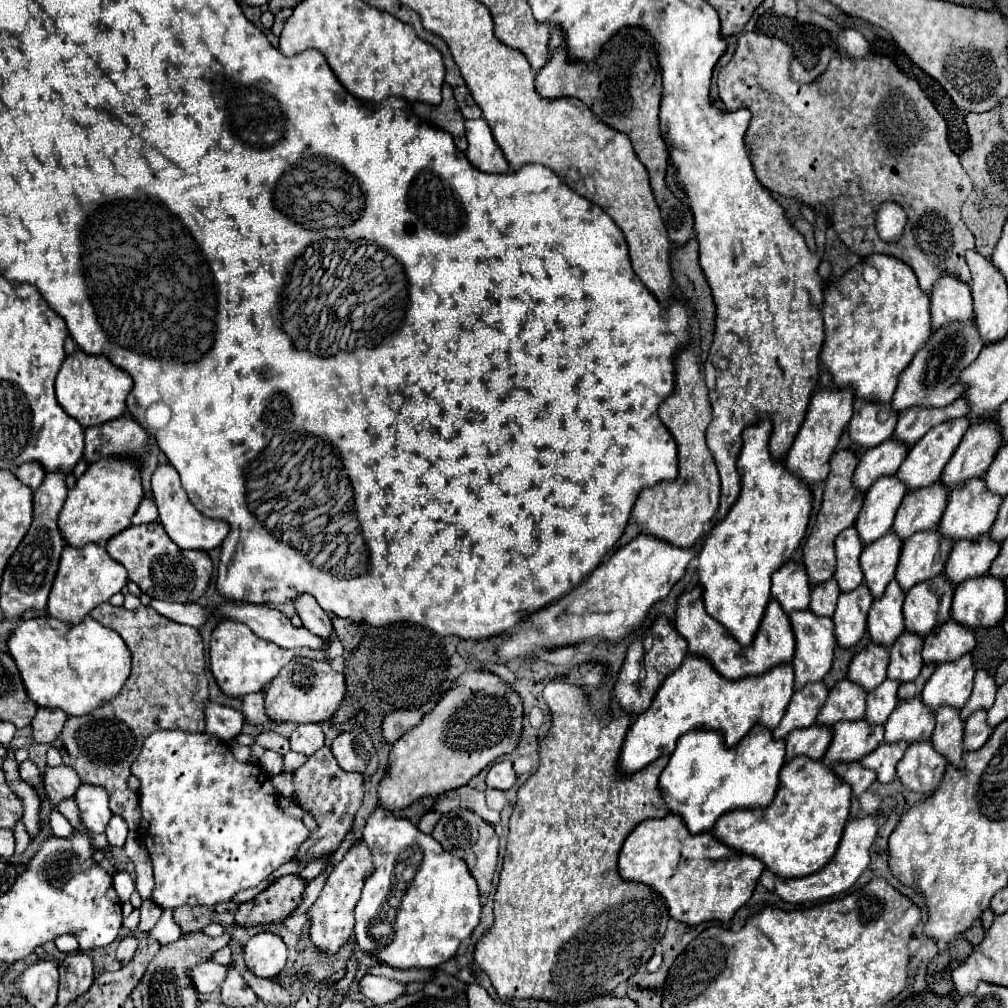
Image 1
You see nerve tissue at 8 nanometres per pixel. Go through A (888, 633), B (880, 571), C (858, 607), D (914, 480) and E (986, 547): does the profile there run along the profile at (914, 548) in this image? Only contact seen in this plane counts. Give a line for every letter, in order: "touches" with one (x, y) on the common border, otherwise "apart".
A: touches (900, 585)
B: touches (898, 559)
C: apart
D: apart
E: touches (948, 556)

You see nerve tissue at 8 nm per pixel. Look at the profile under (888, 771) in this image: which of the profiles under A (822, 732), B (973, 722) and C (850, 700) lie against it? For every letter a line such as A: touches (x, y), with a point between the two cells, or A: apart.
A: apart
B: apart
C: apart

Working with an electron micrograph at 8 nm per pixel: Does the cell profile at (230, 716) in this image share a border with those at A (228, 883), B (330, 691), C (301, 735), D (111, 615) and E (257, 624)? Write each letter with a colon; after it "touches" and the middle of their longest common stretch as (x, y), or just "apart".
A: touches (215, 736)
B: apart
C: apart
D: touches (204, 716)
E: apart

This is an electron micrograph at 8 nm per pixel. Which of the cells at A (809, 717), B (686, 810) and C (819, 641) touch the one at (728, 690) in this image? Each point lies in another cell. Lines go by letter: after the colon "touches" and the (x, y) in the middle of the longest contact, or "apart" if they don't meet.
A: touches (784, 712)
B: touches (722, 735)
C: touches (793, 676)

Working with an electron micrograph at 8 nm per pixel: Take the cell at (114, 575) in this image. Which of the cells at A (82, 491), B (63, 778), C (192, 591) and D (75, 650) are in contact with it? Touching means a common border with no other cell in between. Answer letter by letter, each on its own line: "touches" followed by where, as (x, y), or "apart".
A: touches (84, 545)
B: apart
C: touches (116, 561)
D: touches (68, 621)

